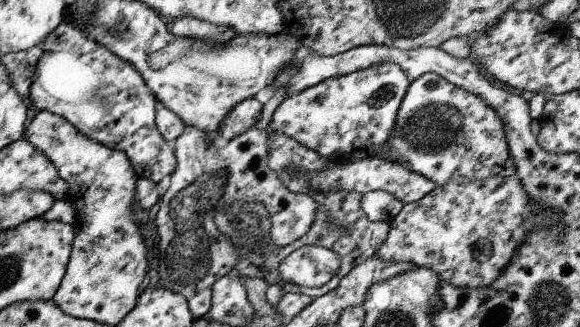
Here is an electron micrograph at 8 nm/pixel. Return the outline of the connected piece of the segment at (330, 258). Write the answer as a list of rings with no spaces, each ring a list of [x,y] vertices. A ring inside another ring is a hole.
[[[307,245],[290,252],[277,267],[278,280],[266,292],[267,302],[275,310],[277,300],[283,296],[282,285],[285,283],[317,287],[325,284],[338,270],[340,258],[331,250],[321,246]]]

